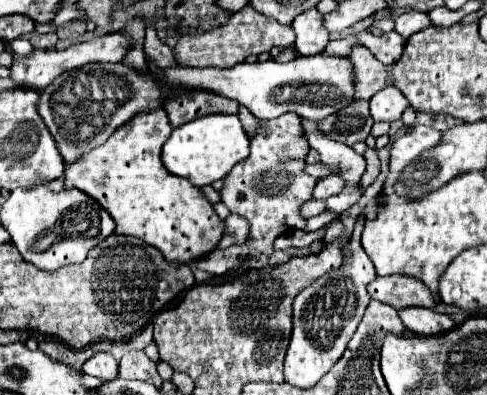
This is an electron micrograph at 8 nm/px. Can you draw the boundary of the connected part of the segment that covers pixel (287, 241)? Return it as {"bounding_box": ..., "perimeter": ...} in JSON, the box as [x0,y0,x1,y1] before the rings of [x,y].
{"bounding_box":[274,225,328,249],"perimeter":[[[328,225],[320,228],[318,231],[306,233],[302,230],[292,230],[281,234],[274,241],[274,247],[277,249],[287,249],[289,247],[307,247],[314,241],[322,241]]]}

